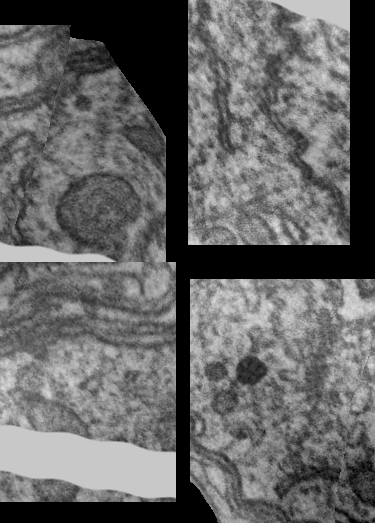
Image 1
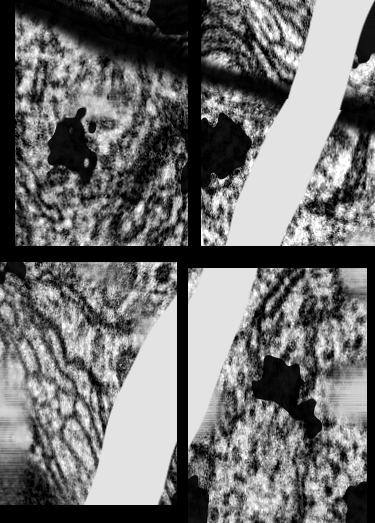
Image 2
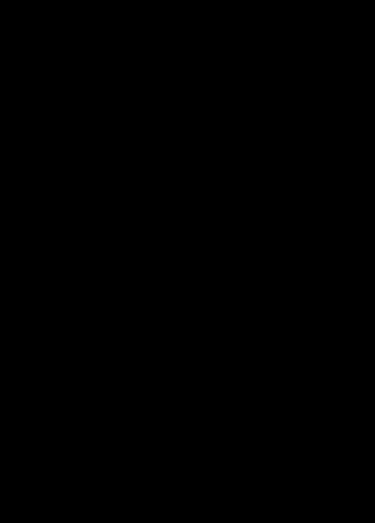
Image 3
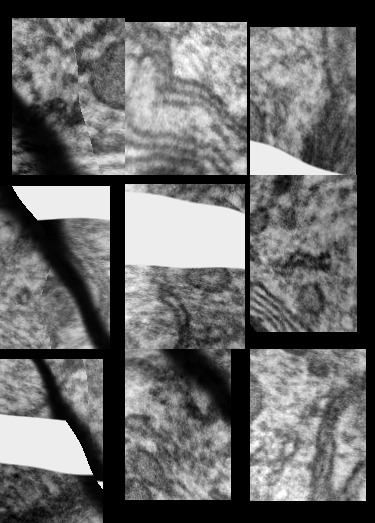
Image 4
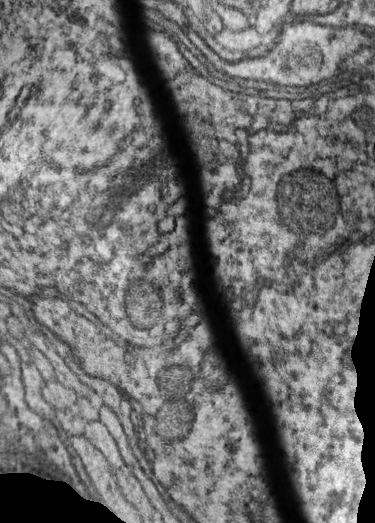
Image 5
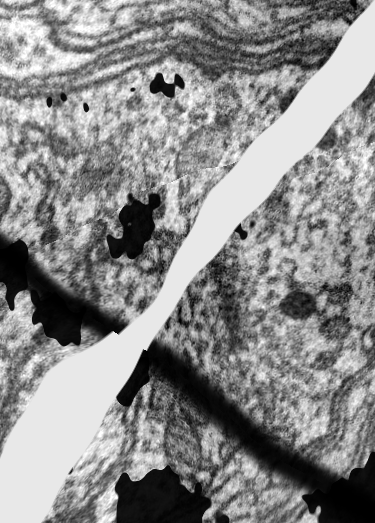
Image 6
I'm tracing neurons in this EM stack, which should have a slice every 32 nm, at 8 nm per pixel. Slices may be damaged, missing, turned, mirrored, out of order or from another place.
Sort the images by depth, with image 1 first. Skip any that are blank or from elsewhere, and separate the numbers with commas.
1, 6, 4, 5, 2

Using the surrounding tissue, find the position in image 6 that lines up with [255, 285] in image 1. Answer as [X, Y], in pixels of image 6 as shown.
[285, 215]

